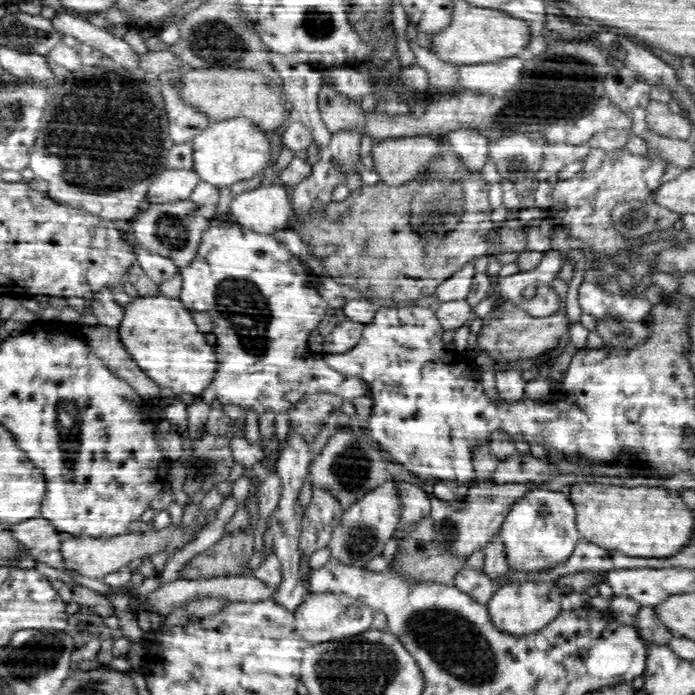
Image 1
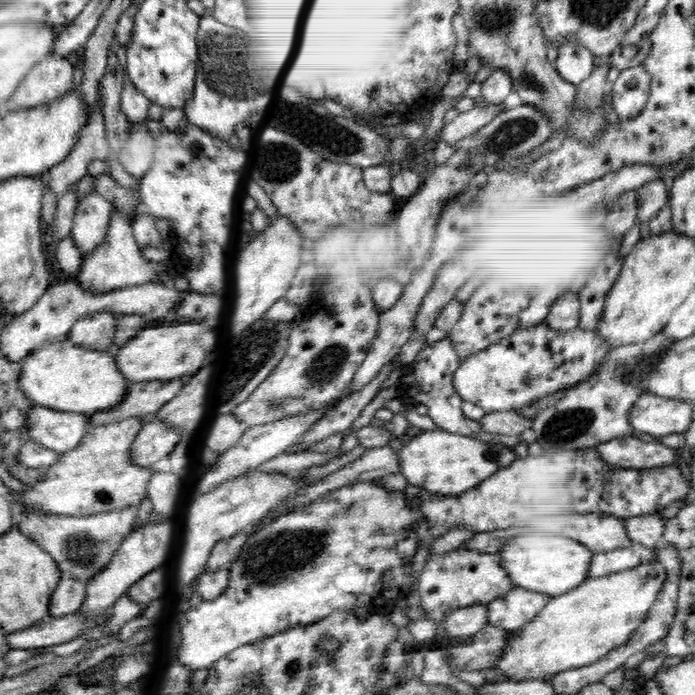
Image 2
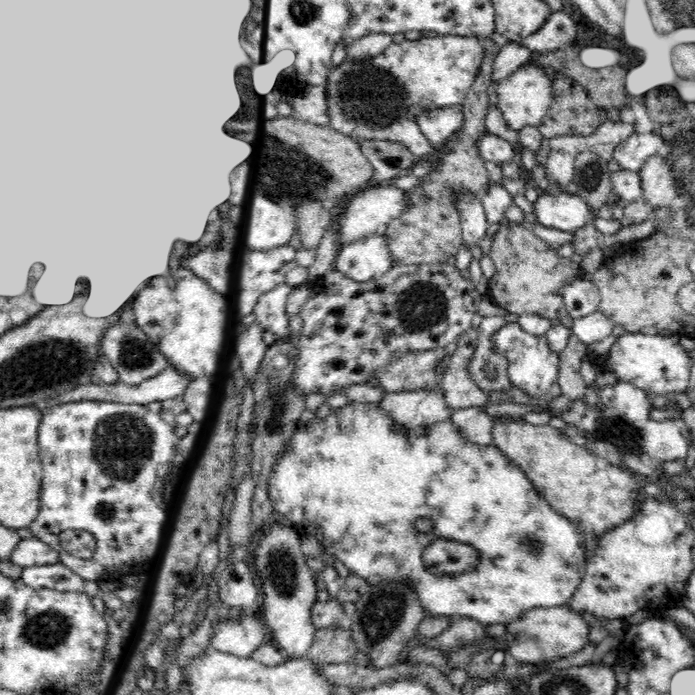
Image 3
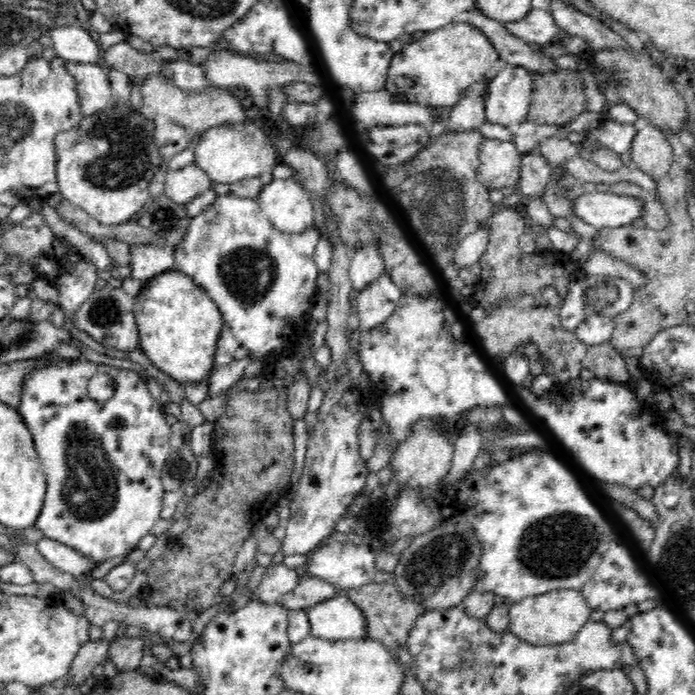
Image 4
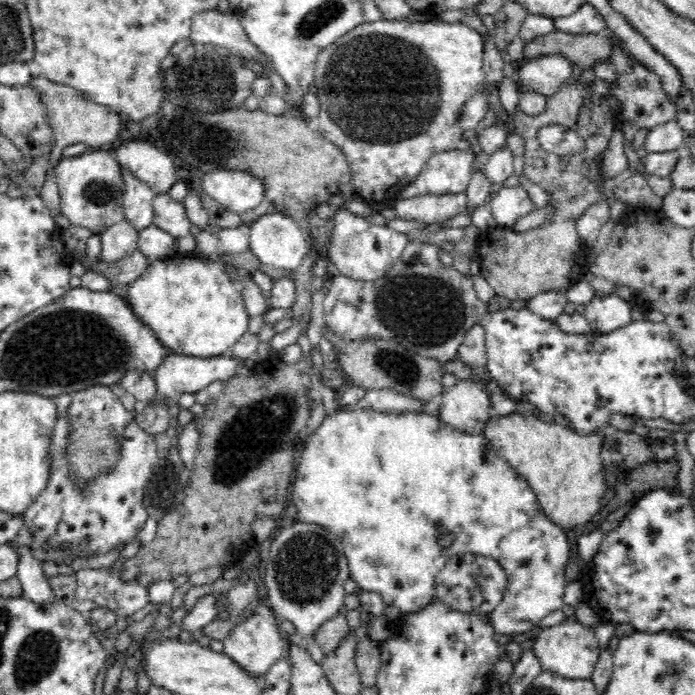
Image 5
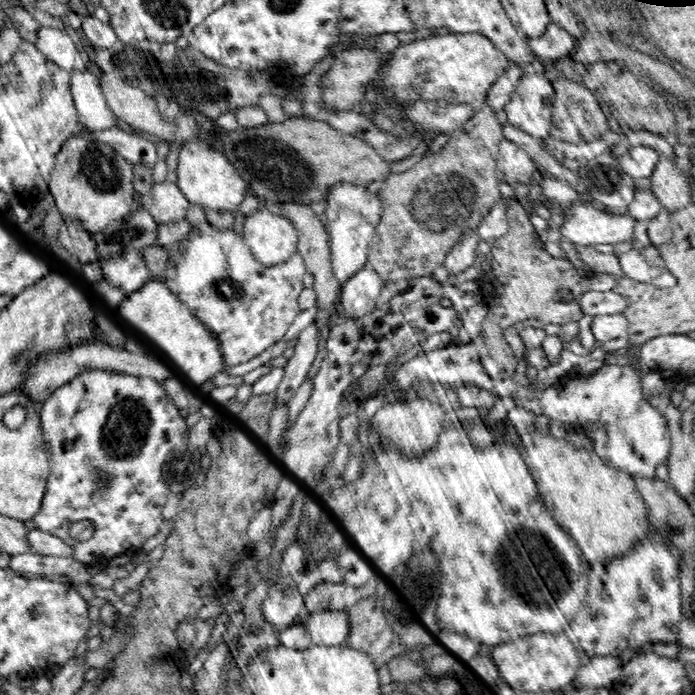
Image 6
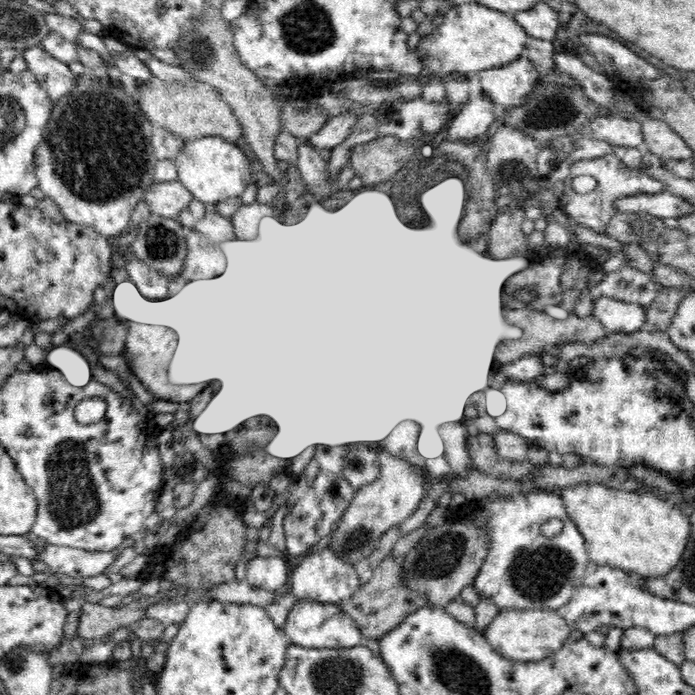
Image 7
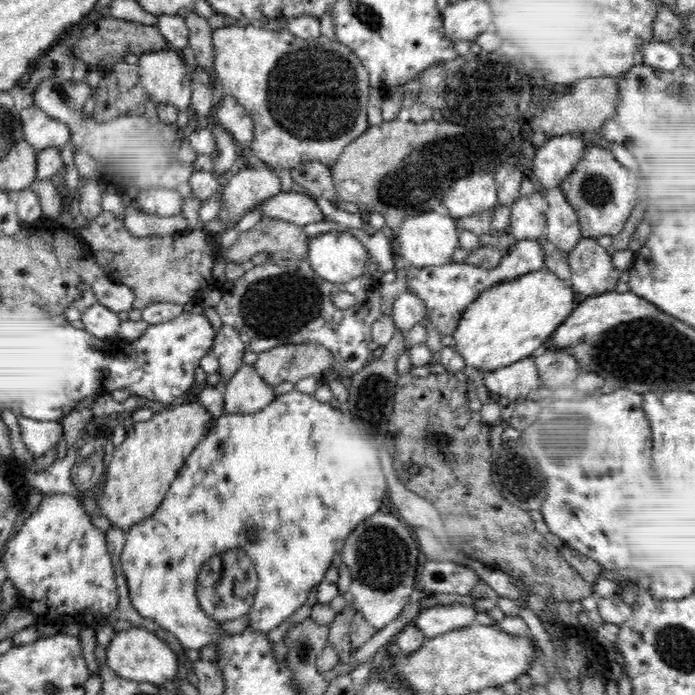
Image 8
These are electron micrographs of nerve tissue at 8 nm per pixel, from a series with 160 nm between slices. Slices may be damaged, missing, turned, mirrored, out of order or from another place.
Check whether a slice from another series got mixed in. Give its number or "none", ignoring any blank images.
2

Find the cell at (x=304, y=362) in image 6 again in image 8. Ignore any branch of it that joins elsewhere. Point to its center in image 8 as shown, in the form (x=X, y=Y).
(x=408, y=309)

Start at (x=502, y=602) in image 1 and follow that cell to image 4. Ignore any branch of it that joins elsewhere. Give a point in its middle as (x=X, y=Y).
(x=552, y=618)

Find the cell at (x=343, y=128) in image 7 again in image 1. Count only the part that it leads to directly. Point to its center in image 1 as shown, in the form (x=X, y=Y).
(x=347, y=148)

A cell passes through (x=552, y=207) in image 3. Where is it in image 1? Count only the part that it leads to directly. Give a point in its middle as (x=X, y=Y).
(x=694, y=192)

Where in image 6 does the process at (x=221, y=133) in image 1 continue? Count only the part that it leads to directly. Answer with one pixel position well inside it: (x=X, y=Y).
(x=204, y=175)

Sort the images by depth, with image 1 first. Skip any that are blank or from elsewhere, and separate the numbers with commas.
1, 7, 4, 6, 3, 8, 5

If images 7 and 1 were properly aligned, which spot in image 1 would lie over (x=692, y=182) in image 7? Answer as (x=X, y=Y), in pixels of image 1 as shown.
(x=690, y=174)

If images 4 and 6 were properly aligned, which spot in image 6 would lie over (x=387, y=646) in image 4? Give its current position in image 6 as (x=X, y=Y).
(x=384, y=651)

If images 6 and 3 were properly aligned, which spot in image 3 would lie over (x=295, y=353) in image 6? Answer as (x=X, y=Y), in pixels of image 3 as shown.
(x=268, y=333)

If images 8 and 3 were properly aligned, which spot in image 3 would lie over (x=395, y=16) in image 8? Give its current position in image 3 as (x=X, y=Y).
(x=281, y=14)

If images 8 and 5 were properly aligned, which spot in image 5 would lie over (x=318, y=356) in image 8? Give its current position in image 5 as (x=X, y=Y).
(x=378, y=367)

